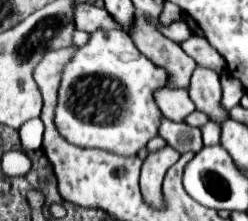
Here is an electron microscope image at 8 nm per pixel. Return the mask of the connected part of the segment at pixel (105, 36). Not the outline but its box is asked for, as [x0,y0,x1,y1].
[56,30,166,156]

